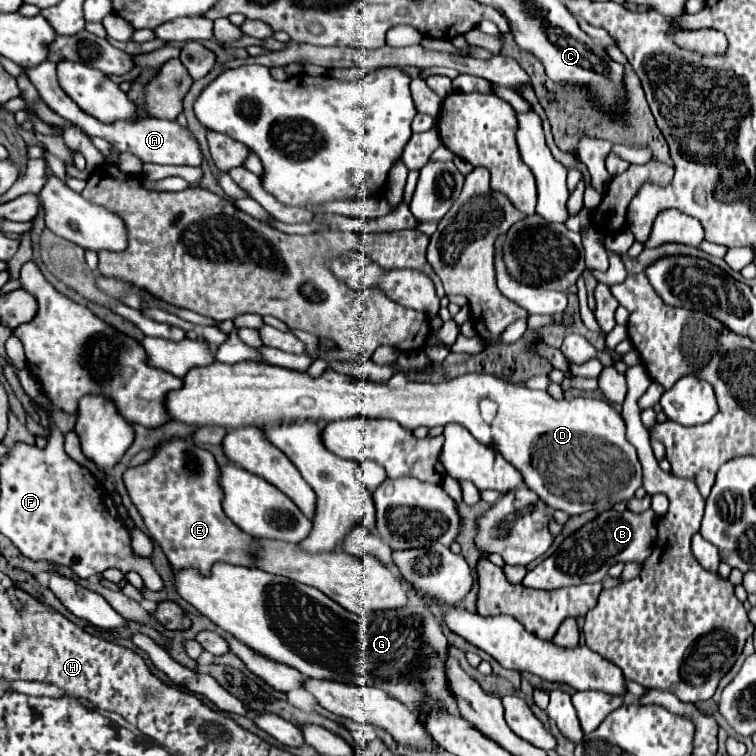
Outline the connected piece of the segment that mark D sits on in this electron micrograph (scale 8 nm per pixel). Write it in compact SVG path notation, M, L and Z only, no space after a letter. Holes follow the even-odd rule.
M212 362L204 368L192 368L184 376L184 388L170 392L166 400L168 412L174 420L196 424L196 426L266 426L266 424L282 424L288 420L320 420L326 424L330 420L368 416L368 418L390 418L400 422L404 428L418 426L444 426L444 424L460 424L464 426L478 442L496 440L502 456L520 468L524 482L532 488L552 510L564 510L572 516L584 514L588 510L606 510L606 502L614 500L626 502L630 500L638 488L642 488L642 466L636 456L636 448L626 440L626 424L620 412L616 412L608 402L596 398L562 398L556 400L544 390L528 390L522 384L504 384L504 380L496 380L496 376L480 376L466 374L454 380L446 380L440 384L411 381L407 375L396 374L388 382L362 382L352 380L350 376L338 374L332 368L324 372L320 378L310 378L306 372L294 372L280 366L258 364L258 362L238 362L238 364L222 364ZM488 396L498 404L498 414L492 422L484 422L480 414L480 400Z

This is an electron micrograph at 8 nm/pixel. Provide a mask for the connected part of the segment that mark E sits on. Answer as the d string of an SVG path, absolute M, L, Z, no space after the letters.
M170 440L160 446L156 456L138 468L126 468L124 484L128 494L138 508L140 516L144 518L150 536L160 544L172 568L198 568L202 574L208 574L216 562L228 562L238 566L254 566L254 552L256 552L256 538L242 532L228 520L222 510L222 488L218 484L218 464L214 456L192 442L184 440Z

